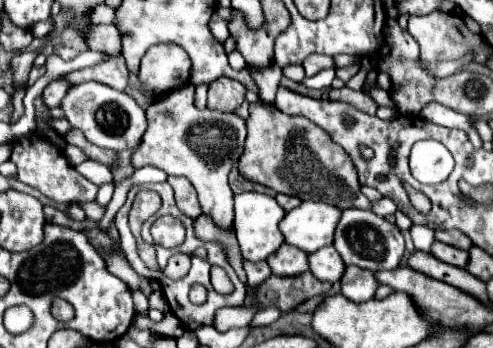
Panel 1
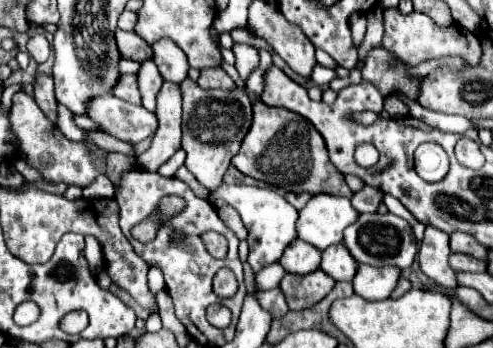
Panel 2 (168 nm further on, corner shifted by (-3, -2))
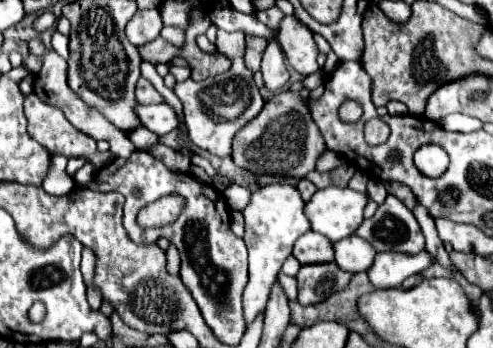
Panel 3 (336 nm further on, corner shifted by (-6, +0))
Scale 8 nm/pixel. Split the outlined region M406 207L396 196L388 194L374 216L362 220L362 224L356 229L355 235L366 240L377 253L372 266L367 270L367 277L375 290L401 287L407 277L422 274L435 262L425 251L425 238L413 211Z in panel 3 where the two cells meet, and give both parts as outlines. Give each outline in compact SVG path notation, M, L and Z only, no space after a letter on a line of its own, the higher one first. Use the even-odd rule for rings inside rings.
M388 194L384 203L379 205L377 211L375 211L374 216L362 220L362 224L356 229L355 235L366 240L367 244L370 244L377 254L397 252L407 253L410 256L418 255L425 250L425 238L413 211L406 207L396 196Z
M425 250L414 256L397 252L378 253L367 270L367 277L375 290L395 289L401 287L407 277L422 274L434 262Z

